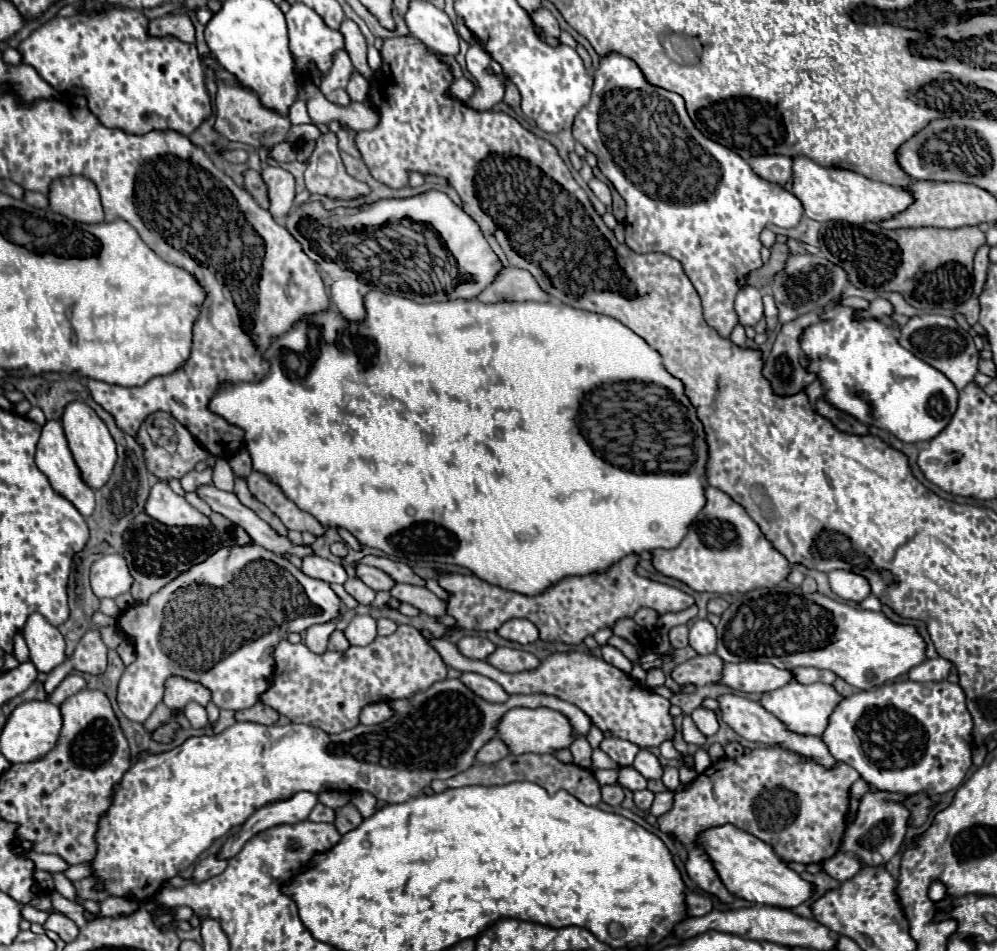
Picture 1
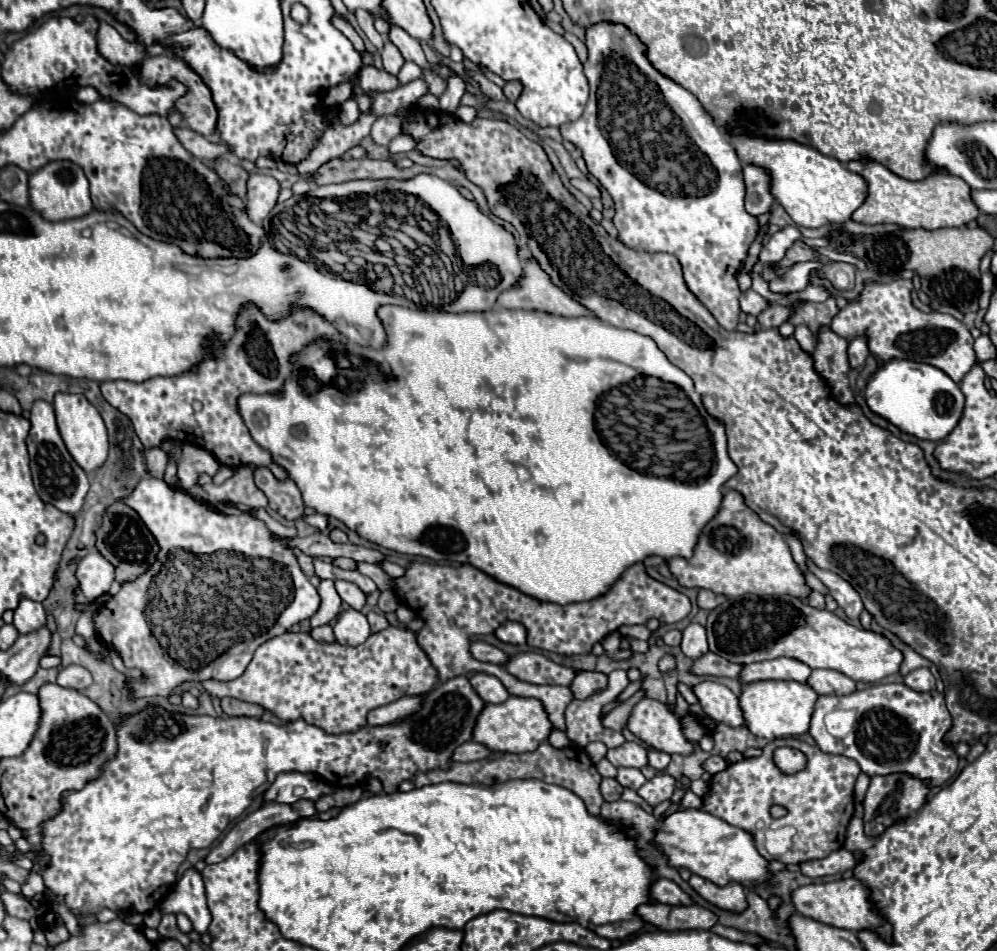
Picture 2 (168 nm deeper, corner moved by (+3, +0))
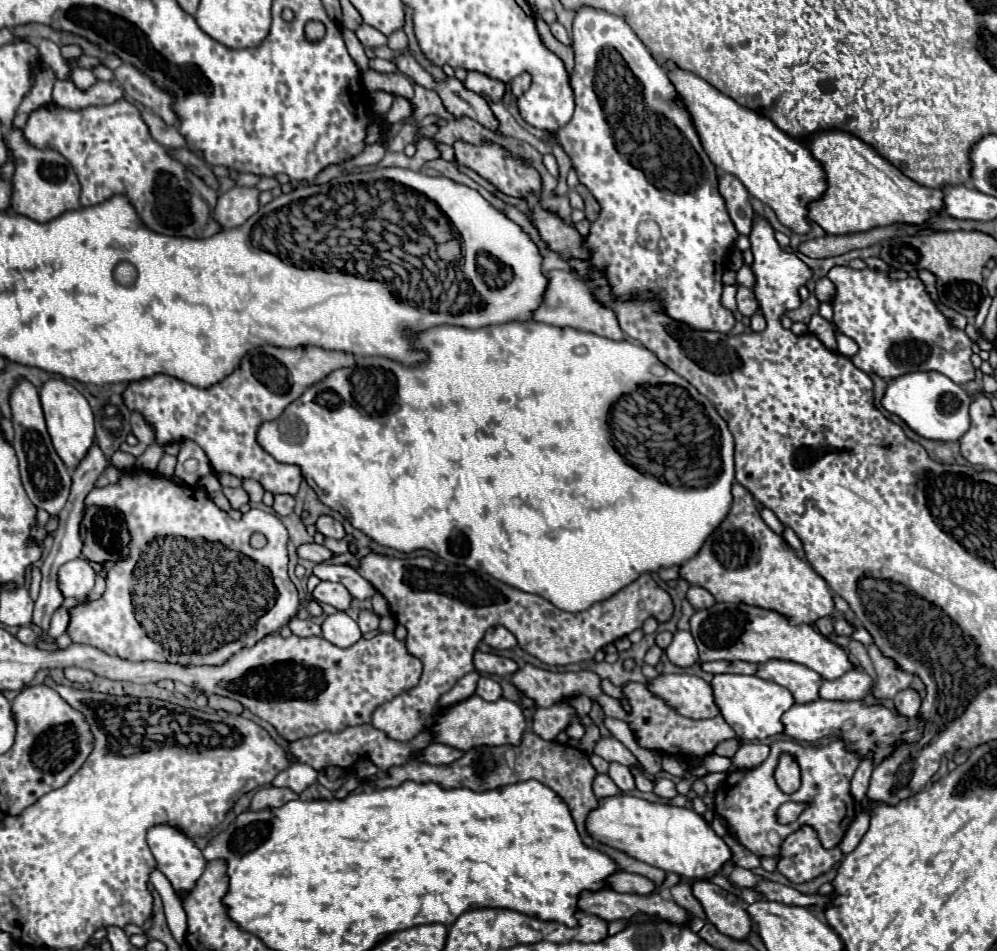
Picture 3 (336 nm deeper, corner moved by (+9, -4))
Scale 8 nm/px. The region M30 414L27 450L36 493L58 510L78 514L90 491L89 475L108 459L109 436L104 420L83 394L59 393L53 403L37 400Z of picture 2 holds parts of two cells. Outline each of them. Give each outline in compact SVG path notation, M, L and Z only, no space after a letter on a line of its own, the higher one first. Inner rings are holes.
M59 393L54 396L52 407L55 411L58 430L66 449L74 458L78 467L82 468L86 475L91 475L100 469L108 459L109 436L102 416L96 407L83 396L83 394Z
M37 400L34 402L30 414L31 429L27 438L27 450L36 493L44 502L52 504L58 510L70 515L78 514L84 506L88 491L90 491L89 475L78 467L66 449L58 430L52 403Z

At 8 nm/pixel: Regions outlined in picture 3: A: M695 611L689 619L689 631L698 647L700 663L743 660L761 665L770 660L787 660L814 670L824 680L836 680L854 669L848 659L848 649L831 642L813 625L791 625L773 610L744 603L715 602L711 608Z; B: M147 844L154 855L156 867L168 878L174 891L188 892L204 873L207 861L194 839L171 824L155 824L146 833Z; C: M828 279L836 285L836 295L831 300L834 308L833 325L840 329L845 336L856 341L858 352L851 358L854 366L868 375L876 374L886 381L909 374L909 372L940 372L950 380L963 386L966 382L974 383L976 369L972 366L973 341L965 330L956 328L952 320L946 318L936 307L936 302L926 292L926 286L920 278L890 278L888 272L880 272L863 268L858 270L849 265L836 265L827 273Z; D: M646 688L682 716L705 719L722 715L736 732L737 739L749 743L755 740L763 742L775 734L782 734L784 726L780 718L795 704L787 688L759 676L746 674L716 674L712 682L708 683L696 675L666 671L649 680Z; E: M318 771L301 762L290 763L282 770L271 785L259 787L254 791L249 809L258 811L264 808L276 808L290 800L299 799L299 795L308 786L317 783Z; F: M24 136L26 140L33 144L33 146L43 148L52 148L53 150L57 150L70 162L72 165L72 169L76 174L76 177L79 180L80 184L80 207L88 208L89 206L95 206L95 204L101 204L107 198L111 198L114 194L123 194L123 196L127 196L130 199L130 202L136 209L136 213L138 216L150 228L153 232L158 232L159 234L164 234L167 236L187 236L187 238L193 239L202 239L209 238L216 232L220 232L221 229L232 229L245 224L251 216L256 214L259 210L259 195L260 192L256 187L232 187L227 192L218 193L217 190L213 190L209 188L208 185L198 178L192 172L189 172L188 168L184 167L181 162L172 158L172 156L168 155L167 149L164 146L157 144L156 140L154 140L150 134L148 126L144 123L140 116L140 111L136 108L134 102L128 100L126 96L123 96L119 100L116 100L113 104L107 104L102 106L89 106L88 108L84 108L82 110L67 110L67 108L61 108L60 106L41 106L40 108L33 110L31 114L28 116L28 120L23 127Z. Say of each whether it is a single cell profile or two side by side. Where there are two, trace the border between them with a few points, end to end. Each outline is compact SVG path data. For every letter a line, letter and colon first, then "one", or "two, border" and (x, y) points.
A: one
B: one
C: one
D: two, border (709, 683), (713, 703), (720, 714)
E: two, border (271, 785), (290, 787), (298, 795)
F: two, border (219, 193), (212, 209), (212, 216), (221, 228)

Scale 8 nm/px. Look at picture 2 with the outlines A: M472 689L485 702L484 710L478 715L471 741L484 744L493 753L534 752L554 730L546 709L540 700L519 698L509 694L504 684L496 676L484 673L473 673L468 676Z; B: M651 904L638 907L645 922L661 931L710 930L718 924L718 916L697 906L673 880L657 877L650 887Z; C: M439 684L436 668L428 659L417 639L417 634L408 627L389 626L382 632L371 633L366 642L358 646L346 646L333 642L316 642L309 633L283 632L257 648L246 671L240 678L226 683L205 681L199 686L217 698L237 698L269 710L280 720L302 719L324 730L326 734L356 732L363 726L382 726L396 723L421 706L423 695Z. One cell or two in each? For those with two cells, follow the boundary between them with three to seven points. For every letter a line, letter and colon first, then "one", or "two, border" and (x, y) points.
A: two, border (511, 695), (499, 703), (485, 704)
B: two, border (651, 901), (655, 900), (671, 906), (694, 904)
C: two, border (422, 696), (404, 695), (399, 699), (374, 707), (366, 715), (367, 725)

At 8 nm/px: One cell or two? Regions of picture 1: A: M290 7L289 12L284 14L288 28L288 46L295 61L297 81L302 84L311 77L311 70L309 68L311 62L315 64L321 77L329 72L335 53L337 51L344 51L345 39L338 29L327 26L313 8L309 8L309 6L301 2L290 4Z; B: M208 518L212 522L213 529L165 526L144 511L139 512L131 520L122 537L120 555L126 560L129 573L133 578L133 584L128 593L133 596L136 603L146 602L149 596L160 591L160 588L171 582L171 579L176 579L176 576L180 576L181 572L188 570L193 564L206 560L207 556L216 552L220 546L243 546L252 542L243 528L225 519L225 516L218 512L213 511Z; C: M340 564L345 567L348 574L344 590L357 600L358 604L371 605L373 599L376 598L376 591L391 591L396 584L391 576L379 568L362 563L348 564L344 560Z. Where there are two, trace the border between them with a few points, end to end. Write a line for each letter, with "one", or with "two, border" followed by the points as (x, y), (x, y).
A: one
B: one
C: two, border (354, 565), (355, 574), (375, 591)

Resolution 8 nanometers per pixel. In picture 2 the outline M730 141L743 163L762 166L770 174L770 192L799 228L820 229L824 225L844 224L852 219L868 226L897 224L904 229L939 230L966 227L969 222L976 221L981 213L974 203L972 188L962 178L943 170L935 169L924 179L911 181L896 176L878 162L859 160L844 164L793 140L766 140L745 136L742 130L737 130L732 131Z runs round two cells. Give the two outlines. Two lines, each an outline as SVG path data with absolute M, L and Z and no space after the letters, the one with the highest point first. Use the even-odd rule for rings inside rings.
M742 130L732 131L730 141L743 163L762 166L770 174L770 192L772 192L776 201L786 209L790 219L799 228L820 229L824 225L844 224L851 220L854 212L857 212L858 208L861 208L868 198L868 183L861 174L850 171L847 164L839 162L831 156L821 154L810 146L799 144L793 140L766 140L745 136Z
M859 160L848 162L848 169L863 176L868 183L869 195L861 208L852 215L852 220L857 223L868 224L868 226L878 224L897 224L904 229L923 229L923 230L939 230L940 228L961 228L966 227L969 222L978 219L981 211L978 205L974 203L972 197L972 188L956 176L947 174L943 170L933 170L925 176L924 179L918 181L906 180L896 176L890 172L888 168L869 160Z

